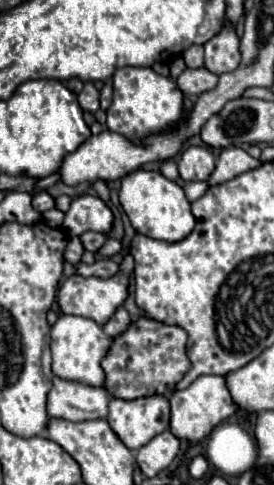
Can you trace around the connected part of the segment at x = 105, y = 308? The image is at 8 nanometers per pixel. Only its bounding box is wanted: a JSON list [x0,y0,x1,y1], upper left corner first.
[58,254,134,326]

